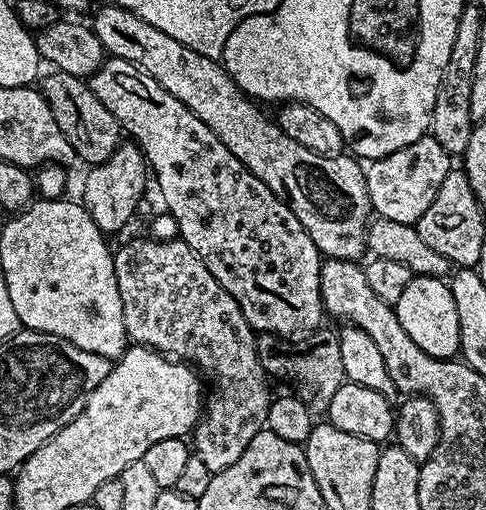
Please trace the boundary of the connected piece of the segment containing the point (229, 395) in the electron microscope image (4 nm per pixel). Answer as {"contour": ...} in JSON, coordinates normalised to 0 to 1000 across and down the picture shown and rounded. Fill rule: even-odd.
{"contour":[[[368,465],[337,469],[265,469],[233,492],[237,551],[253,590],[257,655],[276,675],[309,680],[370,710],[395,716],[438,761],[428,761],[426,780],[405,835],[393,847],[393,876],[405,894],[440,925],[467,920],[523,863],[525,853],[547,843],[558,788],[545,722],[529,698],[529,657],[512,639],[508,622],[492,606],[484,582],[434,543],[426,520]]]}

